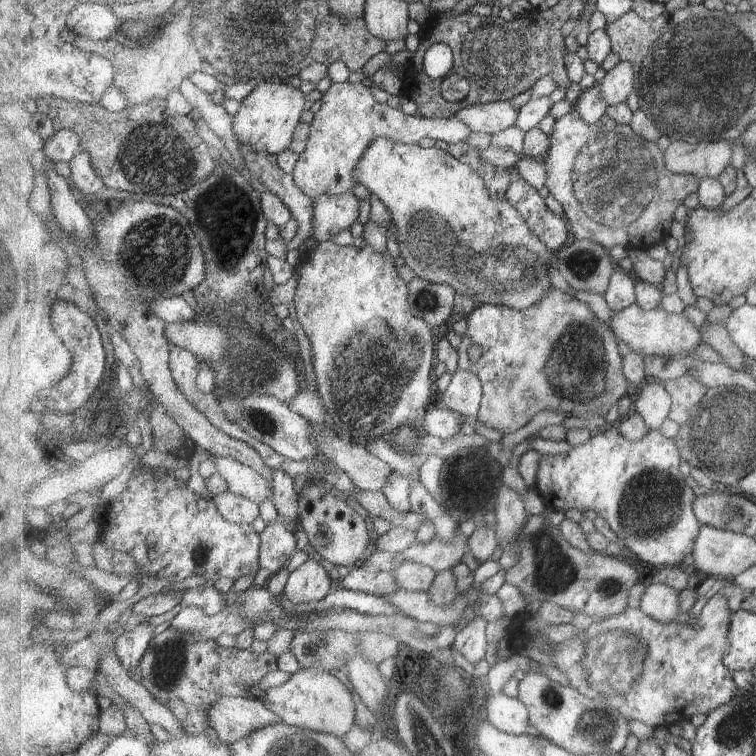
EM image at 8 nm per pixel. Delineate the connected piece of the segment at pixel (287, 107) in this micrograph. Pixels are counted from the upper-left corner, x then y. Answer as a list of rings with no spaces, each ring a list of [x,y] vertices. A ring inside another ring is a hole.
[[[274,80],[256,84],[241,101],[238,112],[233,116],[233,133],[237,142],[253,146],[255,152],[278,155],[291,146],[307,104],[305,94],[299,88],[287,85],[286,82]]]

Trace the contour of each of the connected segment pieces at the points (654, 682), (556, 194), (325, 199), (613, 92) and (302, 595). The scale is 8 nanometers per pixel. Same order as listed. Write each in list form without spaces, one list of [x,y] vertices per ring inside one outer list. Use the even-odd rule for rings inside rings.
[[[717,594],[703,607],[701,614],[696,618],[695,621],[690,623],[677,623],[671,622],[665,624],[665,622],[658,621],[657,619],[651,618],[648,614],[643,612],[643,609],[637,607],[636,609],[628,609],[627,611],[612,616],[605,617],[604,619],[591,619],[581,632],[573,638],[570,638],[564,643],[557,643],[555,645],[556,653],[552,656],[554,663],[557,668],[562,671],[565,676],[569,679],[570,685],[576,687],[577,690],[584,692],[589,698],[595,700],[601,711],[604,713],[610,712],[619,722],[626,720],[639,720],[646,726],[665,727],[671,726],[672,724],[679,724],[681,720],[691,718],[692,715],[704,713],[707,715],[716,708],[731,702],[735,696],[737,696],[737,684],[733,680],[733,671],[729,670],[728,666],[725,666],[724,660],[729,652],[729,646],[731,646],[731,636],[729,636],[729,630],[731,630],[731,616],[733,611],[730,608],[728,598],[725,595]]]
[[[578,111],[571,112],[563,118],[557,119],[555,123],[555,130],[553,134],[550,134],[551,148],[547,152],[546,156],[543,158],[545,161],[545,166],[547,166],[547,184],[546,188],[552,194],[552,196],[561,204],[563,208],[563,214],[568,218],[569,230],[576,239],[590,240],[591,242],[596,242],[605,248],[613,248],[613,246],[622,246],[626,250],[631,248],[637,248],[647,251],[661,242],[665,242],[669,237],[669,232],[671,232],[671,226],[675,222],[675,210],[683,205],[685,199],[693,193],[697,193],[700,189],[701,179],[698,176],[693,176],[689,174],[673,174],[671,170],[667,167],[665,162],[665,152],[661,151],[661,148],[649,140],[645,140],[639,134],[633,132],[633,127],[629,125],[623,125],[613,121],[608,115],[603,117],[596,124],[585,122]]]
[[[351,191],[341,195],[323,194],[313,199],[313,238],[319,243],[335,236],[359,220],[359,199]]]
[[[621,61],[606,73],[599,87],[602,88],[608,104],[617,105],[627,100],[629,93],[637,86],[635,78],[636,70],[629,61]]]
[[[309,559],[290,573],[284,594],[287,600],[301,604],[317,602],[335,588],[333,579],[320,561]]]

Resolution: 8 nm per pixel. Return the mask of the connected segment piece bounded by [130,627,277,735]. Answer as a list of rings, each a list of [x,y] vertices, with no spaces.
[[[168,627],[153,637],[141,664],[133,668],[130,675],[179,718],[183,733],[200,735],[212,728],[209,710],[224,695],[244,695],[264,701],[267,690],[259,684],[273,670],[277,670],[277,657],[268,650],[255,654],[237,646],[221,647],[215,640],[203,638],[199,633]]]

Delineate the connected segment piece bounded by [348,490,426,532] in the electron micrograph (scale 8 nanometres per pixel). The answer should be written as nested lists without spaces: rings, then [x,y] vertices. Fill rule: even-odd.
[[[362,491],[353,492],[349,495],[348,500],[355,499],[364,509],[369,512],[370,516],[381,516],[387,520],[391,527],[409,528],[417,532],[419,525],[425,522],[426,516],[409,511],[407,514],[401,514],[391,502],[389,498],[381,491]]]

